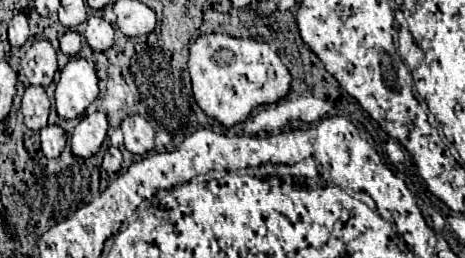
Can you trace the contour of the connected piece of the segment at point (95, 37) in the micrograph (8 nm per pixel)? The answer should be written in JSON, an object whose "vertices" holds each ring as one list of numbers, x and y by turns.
{"vertices":[[102,16,88,18,86,44,94,52,106,52,114,44,114,30,112,30,112,26]]}

